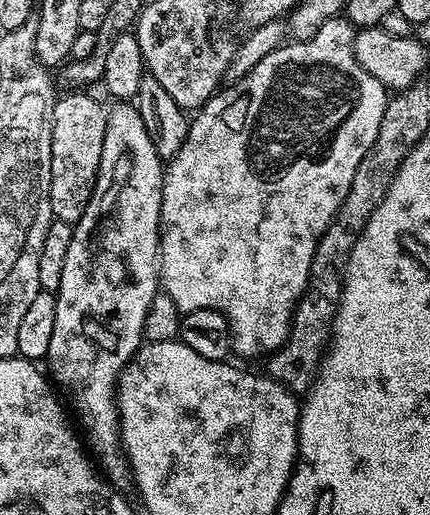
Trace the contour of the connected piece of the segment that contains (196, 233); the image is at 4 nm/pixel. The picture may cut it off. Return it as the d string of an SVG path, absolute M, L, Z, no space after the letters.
M344 16L327 19L315 35L306 41L290 40L283 43L271 55L259 59L243 79L226 84L214 93L206 105L196 110L197 117L188 122L183 147L173 160L163 169L161 183L161 240L159 242L159 285L167 295L171 295L171 303L182 313L199 311L200 309L218 309L227 319L229 334L233 336L234 354L241 357L261 357L274 353L289 338L289 323L293 320L293 311L297 308L297 300L307 287L307 279L311 271L311 259L315 255L315 247L321 234L335 219L343 199L347 199L347 191L351 191L351 179L355 179L355 167L367 155L367 151L375 143L375 135L379 135L379 123L383 123L383 111L387 100L387 90L355 59L353 50L353 26Z

